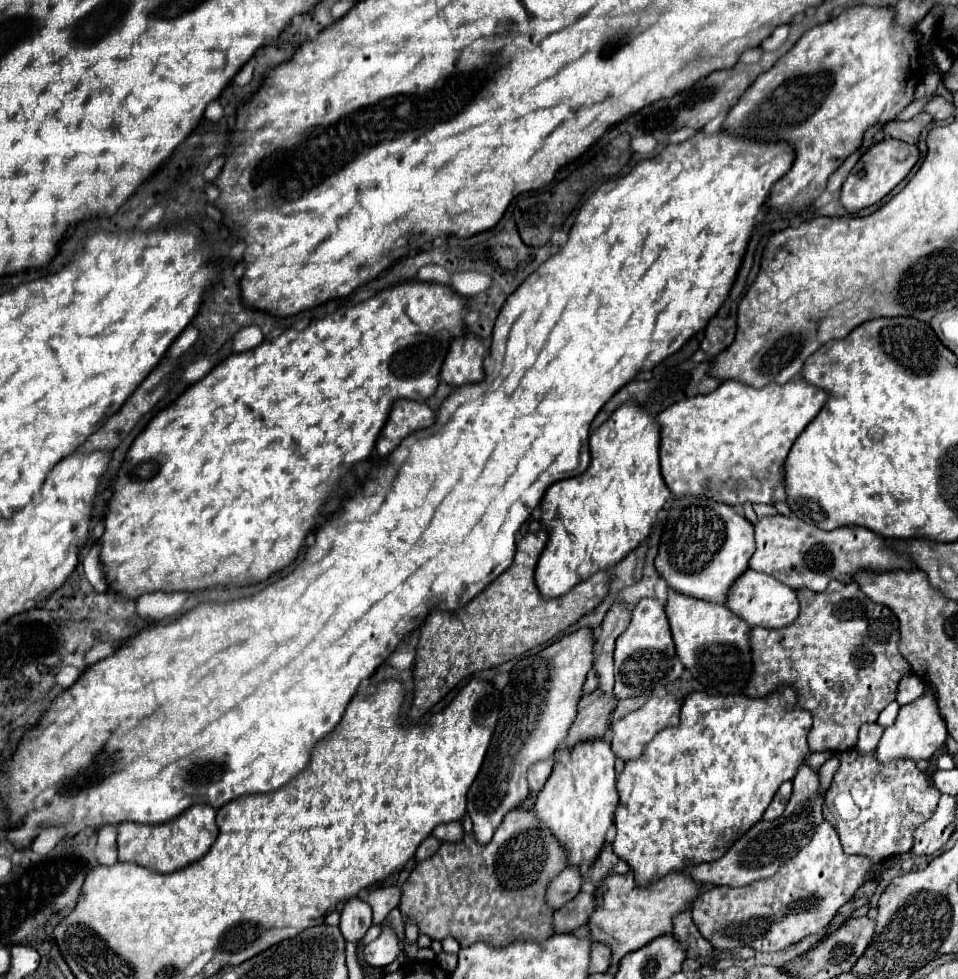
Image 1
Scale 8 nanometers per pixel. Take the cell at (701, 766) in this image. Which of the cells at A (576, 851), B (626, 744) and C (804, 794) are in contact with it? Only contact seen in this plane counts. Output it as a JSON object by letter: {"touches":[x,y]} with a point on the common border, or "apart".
{"A":{"touches":[618,799]},"B":{"touches":[658,732]},"C":{"touches":[726,850]}}

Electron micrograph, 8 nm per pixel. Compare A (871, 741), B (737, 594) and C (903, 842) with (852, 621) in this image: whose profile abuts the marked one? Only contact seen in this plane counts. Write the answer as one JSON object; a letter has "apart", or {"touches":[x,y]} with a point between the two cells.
{"A":{"touches":[859,729]},"B":{"touches":[785,625]},"C":{"touches":[842,750]}}

